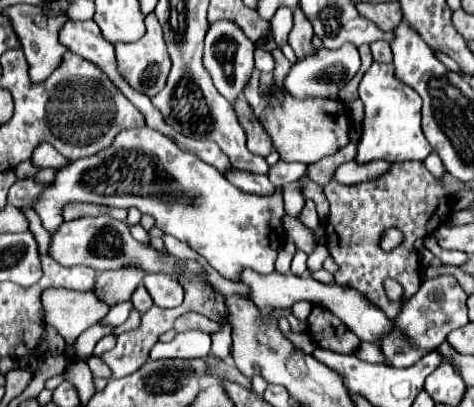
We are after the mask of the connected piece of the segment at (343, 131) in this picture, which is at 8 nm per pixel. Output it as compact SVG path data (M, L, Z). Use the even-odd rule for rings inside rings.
M262 85L262 93L270 99L270 105L260 113L268 135L282 161L314 163L322 157L336 153L350 143L350 119L342 101L332 99L296 99L284 93L284 101L276 101L272 95L272 85Z

